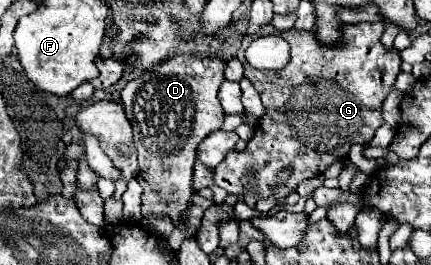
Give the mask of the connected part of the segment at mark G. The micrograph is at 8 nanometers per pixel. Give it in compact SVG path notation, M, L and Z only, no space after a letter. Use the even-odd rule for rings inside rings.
M367 22L351 24L351 26L343 28L343 32L347 32L347 44L343 44L343 48L319 48L319 44L315 44L313 32L295 32L295 30L279 32L271 24L265 26L263 30L259 30L261 36L275 34L275 36L281 36L291 46L289 64L283 66L281 70L259 70L259 68L249 66L245 60L241 62L245 66L245 78L251 80L251 84L259 92L263 108L273 122L259 122L255 126L253 138L245 146L245 150L241 150L241 152L231 150L227 154L223 164L219 164L219 168L215 168L215 184L221 186L223 190L227 190L229 194L255 194L259 198L267 198L273 194L279 200L279 198L285 198L291 192L295 192L299 182L323 174L323 170L327 170L333 162L345 158L353 144L367 144L373 138L379 124L383 122L381 104L387 98L387 94L391 92L397 74L401 72L399 52L397 50L387 52L381 44L383 30L385 30L383 24L367 24ZM289 164L293 166L291 178L289 178L287 186L279 186L277 172ZM243 176L249 178L247 188L241 182Z

